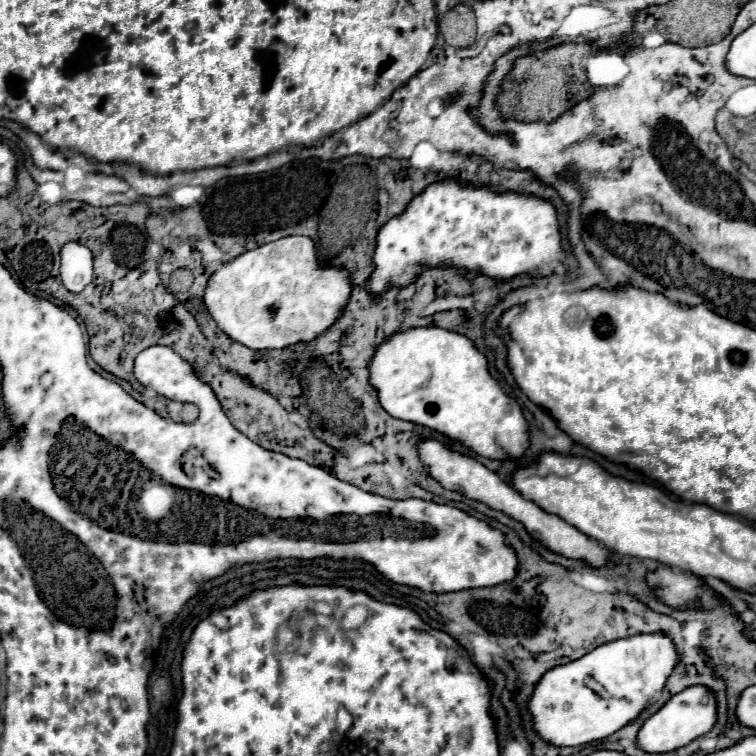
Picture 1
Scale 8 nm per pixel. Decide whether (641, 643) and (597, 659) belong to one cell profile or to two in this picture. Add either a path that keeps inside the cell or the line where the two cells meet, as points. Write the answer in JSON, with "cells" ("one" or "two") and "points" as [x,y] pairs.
{"cells":"one","points":[[619,650]]}

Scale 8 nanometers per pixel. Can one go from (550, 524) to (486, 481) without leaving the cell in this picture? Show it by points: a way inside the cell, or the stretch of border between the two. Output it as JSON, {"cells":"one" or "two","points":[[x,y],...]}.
{"cells":"one","points":[[516,502]]}

